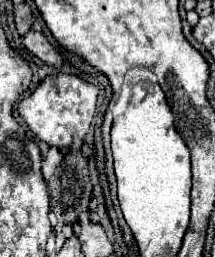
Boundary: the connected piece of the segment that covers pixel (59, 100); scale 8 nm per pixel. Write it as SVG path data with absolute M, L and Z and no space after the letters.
M65 73L49 75L39 83L39 87L31 95L27 95L19 103L17 113L25 119L31 133L39 141L57 149L69 149L75 137L83 139L87 135L91 121L95 117L97 95L99 89L77 75L65 75Z

